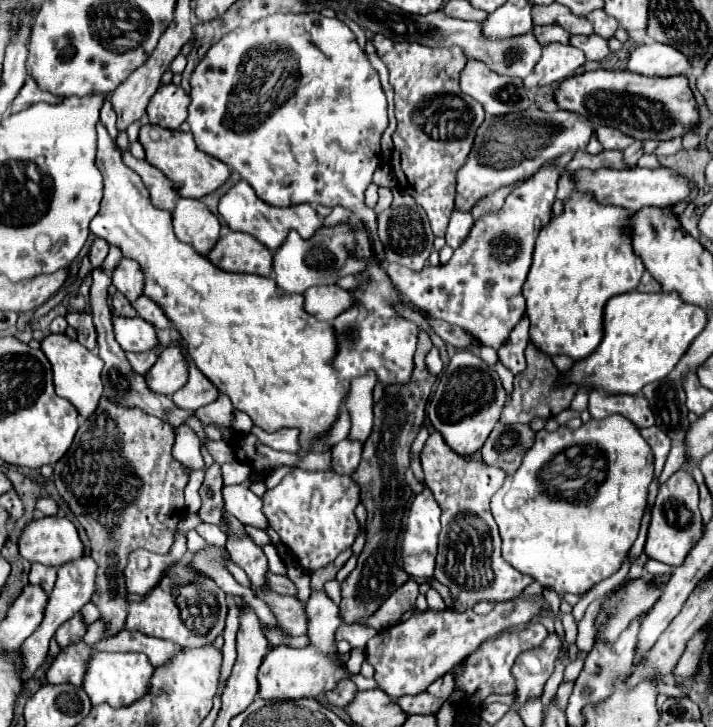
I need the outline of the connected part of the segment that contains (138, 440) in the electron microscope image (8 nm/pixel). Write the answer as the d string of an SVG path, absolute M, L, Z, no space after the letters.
M103 396L99 400L99 410L93 416L79 422L79 430L71 448L65 456L55 464L53 480L59 496L67 502L79 524L85 528L91 542L91 556L97 562L97 590L91 598L93 604L101 610L101 618L107 622L105 636L115 634L123 628L127 618L127 602L125 602L125 580L123 580L123 564L127 562L129 552L135 548L147 548L155 554L169 554L177 524L185 518L185 502L183 488L187 484L187 474L183 464L179 464L171 450L175 444L175 428L157 416L151 416L139 408L127 408L123 404L107 400Z

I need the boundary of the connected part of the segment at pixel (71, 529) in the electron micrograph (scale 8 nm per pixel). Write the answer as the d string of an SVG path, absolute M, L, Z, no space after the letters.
M43 516L31 520L19 536L19 554L29 562L61 566L83 554L77 528L67 518Z

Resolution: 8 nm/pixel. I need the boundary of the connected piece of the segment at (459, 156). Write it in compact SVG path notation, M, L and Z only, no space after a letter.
M375 36L373 46L383 60L383 64L389 68L389 82L395 90L395 118L397 118L397 130L393 134L395 152L399 154L399 162L393 162L393 172L397 176L399 186L405 192L413 192L411 196L415 202L427 212L433 234L445 236L449 214L455 208L455 178L461 166L467 162L467 156L473 146L473 138L481 122L485 120L483 106L461 92L459 88L459 68L465 64L463 52L459 48L451 48L447 52L435 52L433 48L423 48L421 44L407 44L407 42L393 42L385 36Z

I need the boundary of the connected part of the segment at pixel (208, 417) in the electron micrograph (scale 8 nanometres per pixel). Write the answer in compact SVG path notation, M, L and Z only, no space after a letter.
M225 394L219 396L219 400L215 400L215 404L207 404L203 408L199 408L195 412L195 416L203 422L203 424L219 424L219 426L225 426L229 428L231 424L231 412L233 412L233 406L231 406L231 400L227 400Z

